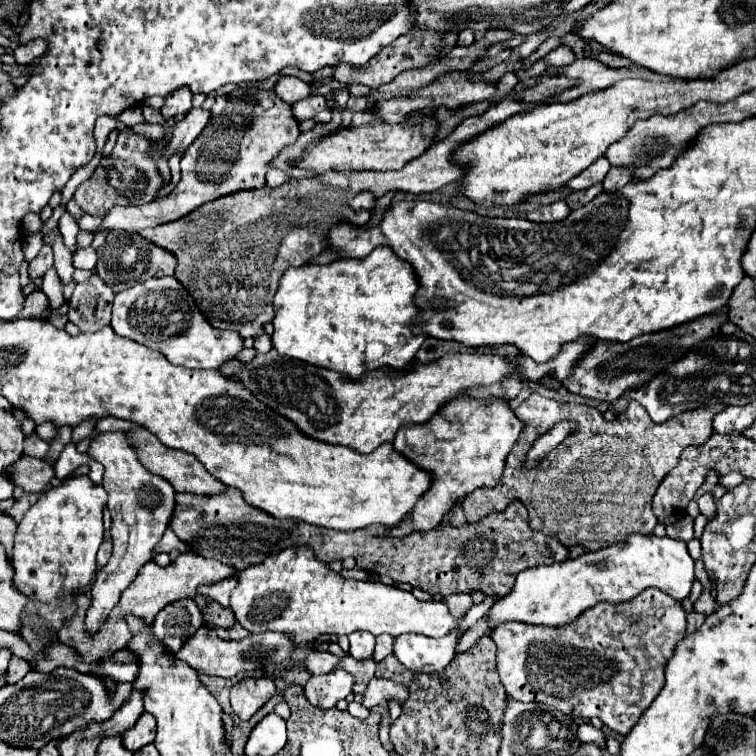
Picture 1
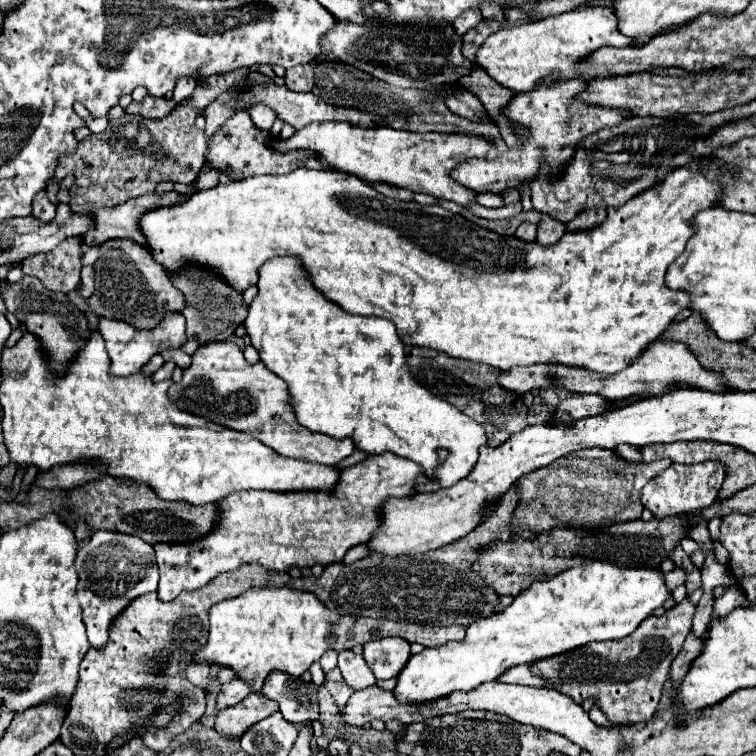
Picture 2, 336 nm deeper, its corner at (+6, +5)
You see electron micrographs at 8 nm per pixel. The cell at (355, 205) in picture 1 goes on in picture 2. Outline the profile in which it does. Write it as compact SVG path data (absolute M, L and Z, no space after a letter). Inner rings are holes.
M693 160L687 166L675 168L665 174L663 182L659 186L653 186L641 194L637 194L633 200L625 202L619 208L609 208L607 210L607 220L599 224L593 230L585 232L573 232L565 234L555 246L539 246L537 242L525 244L523 240L517 240L513 236L503 238L499 234L493 234L485 228L471 226L471 220L467 220L461 214L453 214L451 210L443 206L421 206L417 202L397 202L391 198L385 198L379 194L375 188L367 186L355 176L343 174L343 172L329 172L329 170L307 170L307 168L297 168L289 174L283 176L251 176L245 180L231 180L231 182L221 182L209 190L199 190L195 192L189 200L173 204L173 206L163 206L153 212L147 212L139 220L139 228L147 240L147 248L153 256L155 262L159 262L169 274L177 274L181 268L187 264L197 264L205 270L215 272L221 280L229 282L231 288L237 288L237 292L245 292L249 286L257 284L257 270L261 264L265 264L273 256L297 256L303 262L305 272L309 274L309 280L313 286L331 302L341 306L343 310L351 314L361 314L361 316L379 316L387 318L395 324L397 334L403 344L409 346L421 346L421 348L433 348L439 352L445 352L453 358L463 358L471 362L481 362L495 366L499 370L509 370L513 366L529 366L529 364L563 364L563 366L579 366L579 368L589 368L591 372L597 374L615 374L631 364L653 340L659 338L659 334L673 322L673 318L687 308L689 304L689 294L681 290L669 290L665 286L665 270L667 266L685 250L685 242L691 238L695 232L689 220L705 208L713 208L717 204L717 196L721 194L721 186L717 182L709 182L703 178L703 174L697 170L701 160Z

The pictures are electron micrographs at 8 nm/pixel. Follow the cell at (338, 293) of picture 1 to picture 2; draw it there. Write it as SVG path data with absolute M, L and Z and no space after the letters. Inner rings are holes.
M293 256L267 260L265 266L261 266L257 288L259 292L251 302L251 312L247 312L243 326L251 338L251 346L259 352L259 360L287 382L289 404L301 426L313 432L329 434L337 440L351 438L355 448L363 450L365 454L393 452L417 462L423 476L431 480L435 478L437 482L423 484L415 488L415 492L437 492L469 476L477 462L479 448L487 444L485 428L413 380L403 344L397 332L393 332L393 324L389 324L389 320L353 316L329 302L319 290L313 288L313 284L309 284L309 278L301 268L301 260ZM439 448L449 452L441 466L437 456Z

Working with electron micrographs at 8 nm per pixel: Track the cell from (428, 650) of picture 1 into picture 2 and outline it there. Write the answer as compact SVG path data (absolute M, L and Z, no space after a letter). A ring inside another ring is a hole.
M381 638L363 646L363 658L377 680L395 678L409 656L409 642L401 638Z

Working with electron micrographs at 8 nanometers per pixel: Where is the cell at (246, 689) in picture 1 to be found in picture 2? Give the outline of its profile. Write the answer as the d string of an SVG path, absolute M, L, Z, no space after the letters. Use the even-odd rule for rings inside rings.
M249 694L239 704L229 706L217 714L215 730L229 740L239 740L253 724L275 714L277 710L277 702L269 700L267 696Z

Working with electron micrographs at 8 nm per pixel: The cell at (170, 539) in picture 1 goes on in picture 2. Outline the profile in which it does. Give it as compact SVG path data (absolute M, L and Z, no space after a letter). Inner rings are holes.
M99 530L85 546L77 548L75 568L79 574L77 598L83 608L83 622L91 648L105 648L109 642L109 624L135 600L157 590L159 568L153 556L153 546L137 536Z

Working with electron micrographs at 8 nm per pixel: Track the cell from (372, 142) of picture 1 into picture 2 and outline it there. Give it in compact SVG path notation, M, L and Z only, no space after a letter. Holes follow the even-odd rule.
M241 110L241 112L235 112L213 134L213 138L209 140L209 148L205 152L205 156L207 156L205 160L211 166L211 170L223 172L233 180L239 180L239 178L249 178L249 176L257 176L257 174L289 174L295 168L299 168L305 158L313 156L313 152L309 152L309 150L291 150L285 154L277 152L269 146L271 140L273 140L271 134L255 128L249 118L249 112Z

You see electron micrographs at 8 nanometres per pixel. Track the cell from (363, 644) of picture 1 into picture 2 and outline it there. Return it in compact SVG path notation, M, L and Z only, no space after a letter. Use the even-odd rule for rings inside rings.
M351 650L339 654L339 664L337 666L343 674L345 684L353 690L363 690L363 688L369 688L369 686L375 684L375 676L369 670L369 666L365 664L363 656L353 654Z

